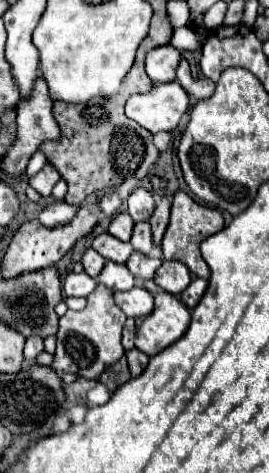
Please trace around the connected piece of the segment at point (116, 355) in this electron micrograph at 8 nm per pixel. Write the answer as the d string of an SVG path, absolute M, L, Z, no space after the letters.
M98 285L96 291L88 295L88 305L82 311L66 311L66 315L60 317L60 329L56 333L58 347L52 369L56 373L76 373L86 379L98 379L104 369L114 365L126 353L122 347L124 321L126 315L114 303L112 291Z

